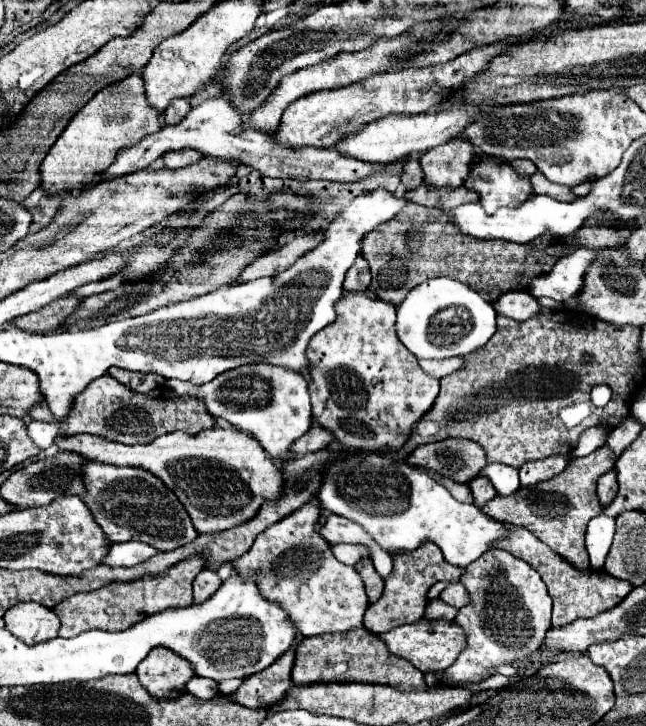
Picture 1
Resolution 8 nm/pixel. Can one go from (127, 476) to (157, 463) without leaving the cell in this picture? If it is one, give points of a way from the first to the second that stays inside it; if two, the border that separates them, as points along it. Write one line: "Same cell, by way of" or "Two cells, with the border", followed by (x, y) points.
Two cells, with the border (87, 460), (117, 466), (141, 467), (151, 471), (176, 494), (176, 497), (186, 508), (198, 532)

